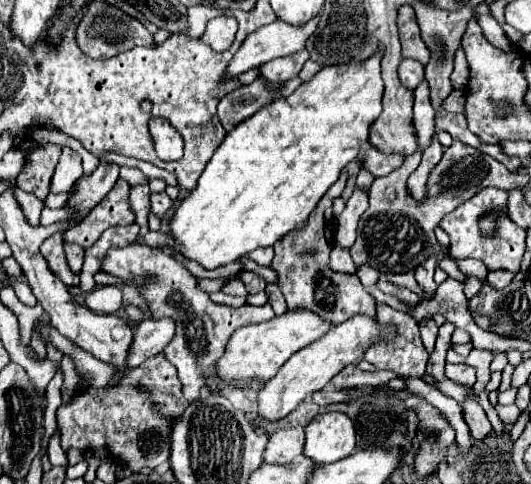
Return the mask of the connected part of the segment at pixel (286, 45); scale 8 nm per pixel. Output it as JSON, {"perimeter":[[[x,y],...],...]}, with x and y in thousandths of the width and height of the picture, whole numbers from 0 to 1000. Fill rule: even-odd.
{"perimeter":[[[591,33],[569,54],[550,54],[531,41],[490,54],[460,83],[456,99],[441,112],[437,128],[429,132],[429,157],[456,153],[516,120],[573,103],[573,87],[595,62],[599,45],[603,45],[603,33]]]}

